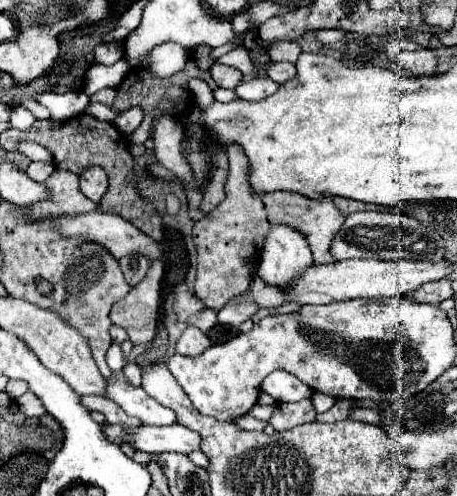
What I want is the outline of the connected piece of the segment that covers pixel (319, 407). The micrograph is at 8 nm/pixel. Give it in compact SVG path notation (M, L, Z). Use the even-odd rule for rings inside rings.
M314 392L312 400L314 400L314 406L316 406L316 412L326 412L326 410L330 410L330 408L334 406L334 402L336 402L336 398L332 398L332 396L328 396L328 394L320 394L320 392Z

